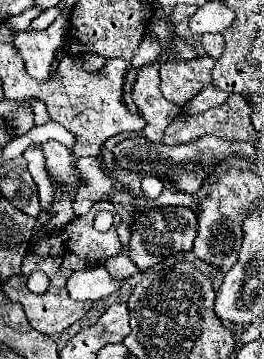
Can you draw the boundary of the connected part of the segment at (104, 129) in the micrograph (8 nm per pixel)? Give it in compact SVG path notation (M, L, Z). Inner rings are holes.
M145 34L137 56L131 62L123 60L107 60L103 70L99 74L89 74L81 68L81 62L73 56L65 56L59 66L59 74L49 78L49 92L47 92L47 110L53 112L55 120L63 124L69 132L77 136L77 146L71 150L73 158L85 156L85 154L97 154L99 146L121 132L139 132L145 128L145 120L141 116L131 114L125 108L125 102L121 100L121 86L123 76L129 66L141 68L141 64L149 64L157 56L157 48L153 48L153 40L149 40L149 34Z

